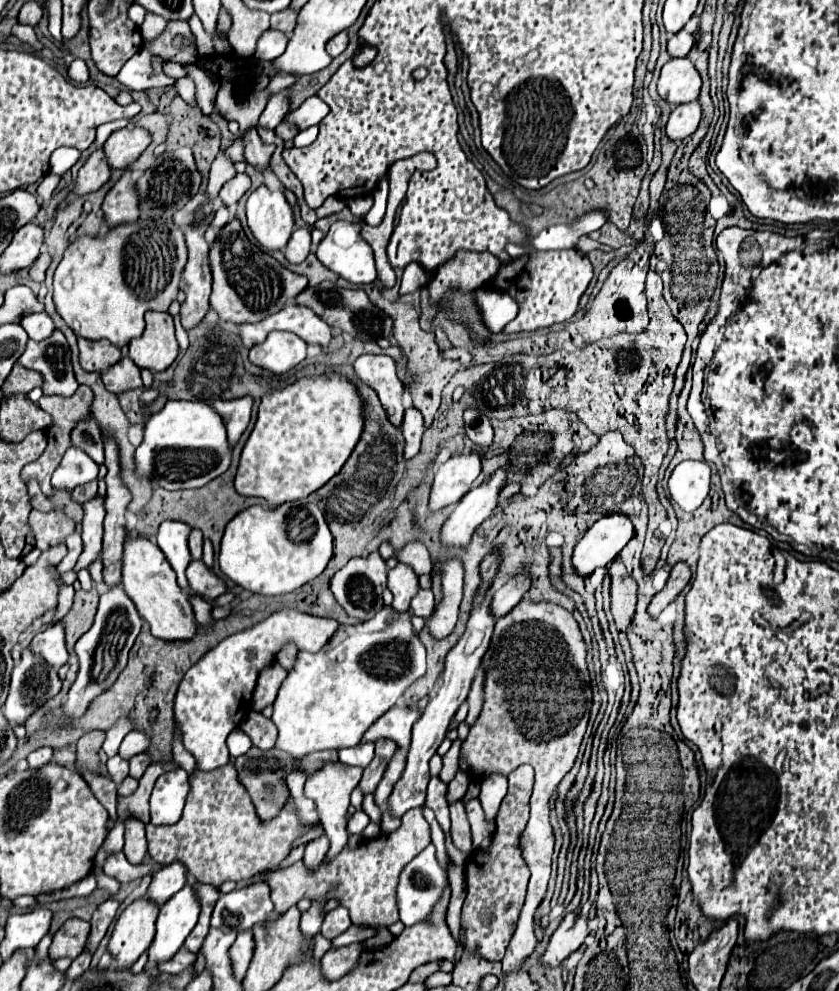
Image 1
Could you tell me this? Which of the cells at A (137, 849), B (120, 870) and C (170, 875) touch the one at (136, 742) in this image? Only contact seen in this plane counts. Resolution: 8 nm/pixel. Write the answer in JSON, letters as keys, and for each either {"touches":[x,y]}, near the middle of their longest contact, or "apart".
{"A":"apart","B":"apart","C":"apart"}

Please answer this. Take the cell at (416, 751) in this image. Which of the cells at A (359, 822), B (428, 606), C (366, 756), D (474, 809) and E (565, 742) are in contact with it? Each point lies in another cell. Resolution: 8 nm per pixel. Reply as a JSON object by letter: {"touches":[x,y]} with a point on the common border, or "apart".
{"A":"apart","B":"apart","C":"apart","D":"apart","E":{"touches":[488,644]}}

